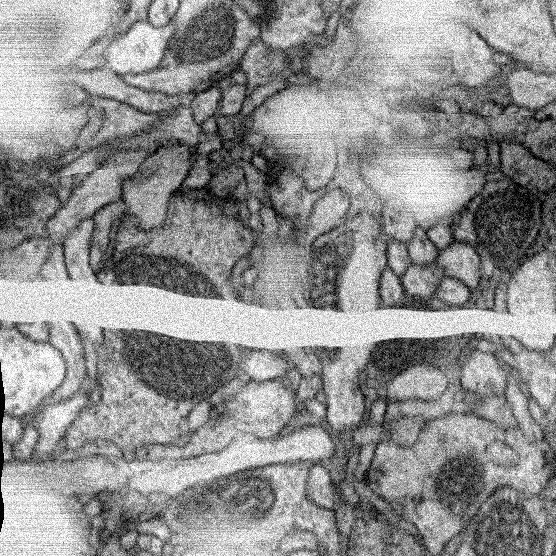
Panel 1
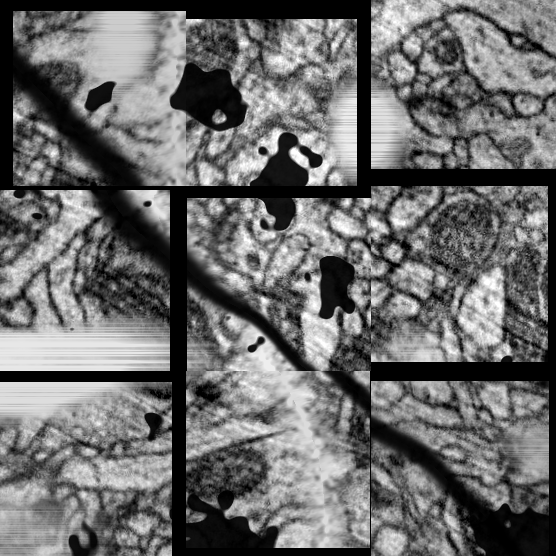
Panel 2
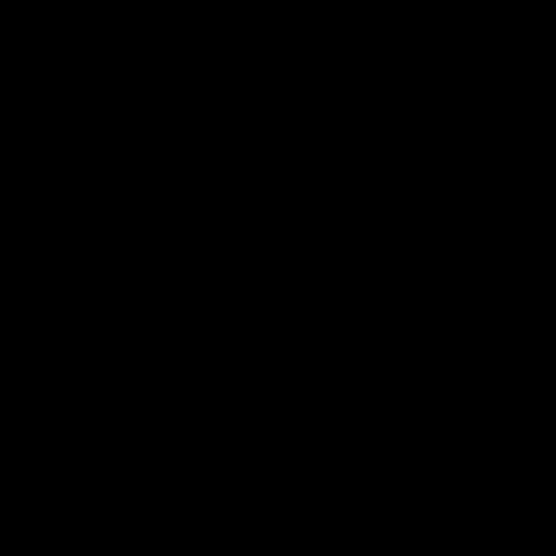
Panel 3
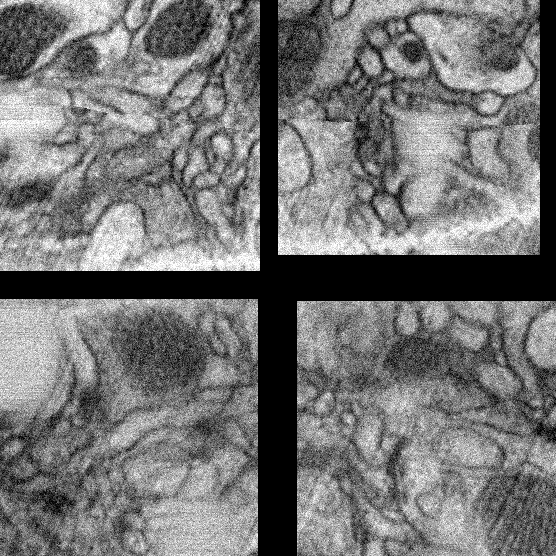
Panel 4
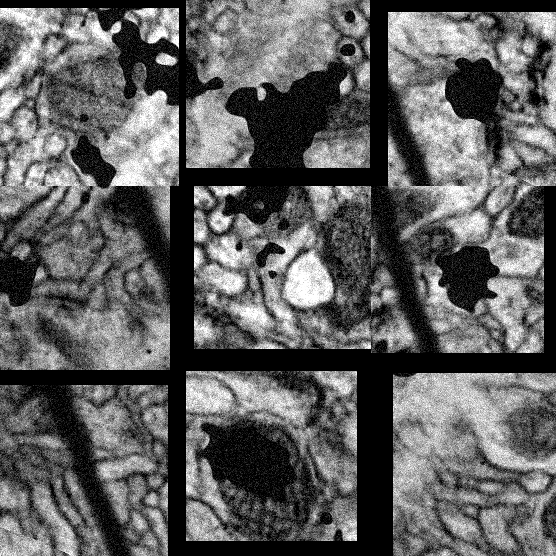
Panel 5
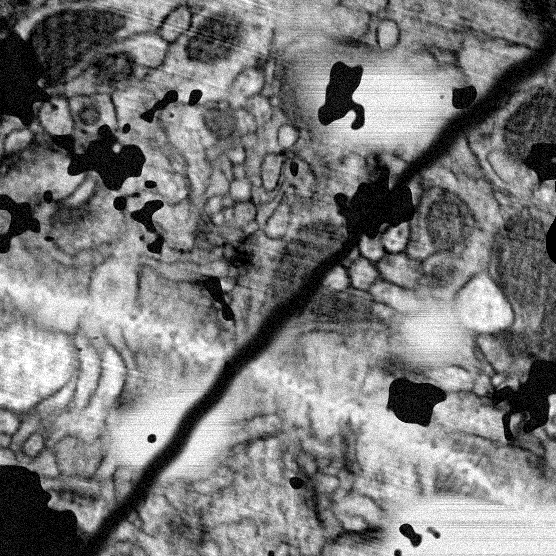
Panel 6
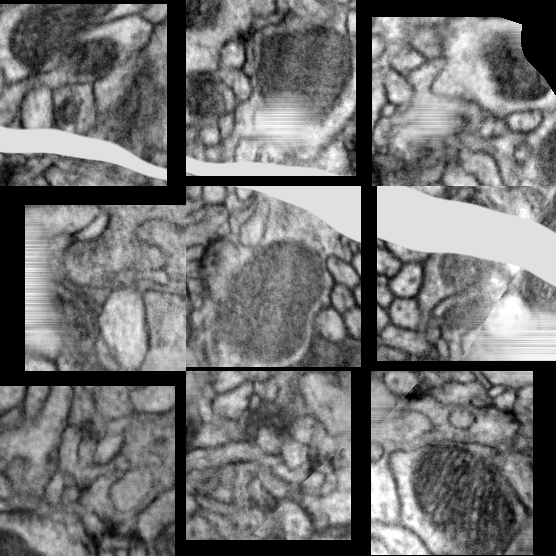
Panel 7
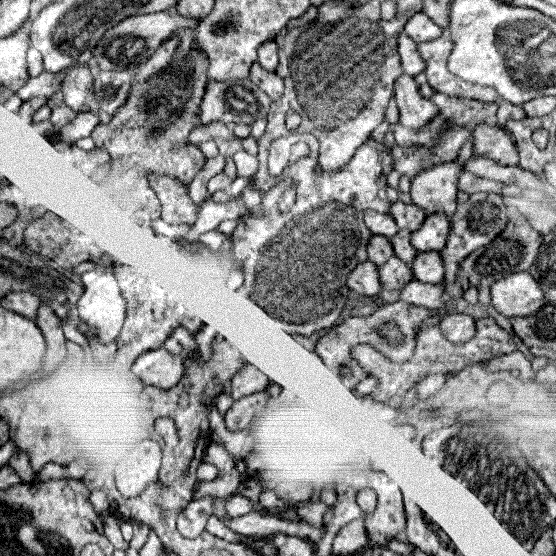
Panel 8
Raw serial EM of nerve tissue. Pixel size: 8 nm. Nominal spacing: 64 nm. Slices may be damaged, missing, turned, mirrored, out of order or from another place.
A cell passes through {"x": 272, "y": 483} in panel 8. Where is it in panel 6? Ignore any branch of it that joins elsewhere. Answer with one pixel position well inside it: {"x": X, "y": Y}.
{"x": 308, "y": 467}

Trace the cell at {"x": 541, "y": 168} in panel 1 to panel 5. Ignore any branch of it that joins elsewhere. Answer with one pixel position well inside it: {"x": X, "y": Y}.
{"x": 494, "y": 520}

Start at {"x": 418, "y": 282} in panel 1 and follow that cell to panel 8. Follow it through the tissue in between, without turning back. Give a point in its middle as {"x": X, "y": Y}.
{"x": 395, "y": 275}

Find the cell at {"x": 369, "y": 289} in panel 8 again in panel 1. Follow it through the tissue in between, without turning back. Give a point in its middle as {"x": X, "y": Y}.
{"x": 392, "y": 294}

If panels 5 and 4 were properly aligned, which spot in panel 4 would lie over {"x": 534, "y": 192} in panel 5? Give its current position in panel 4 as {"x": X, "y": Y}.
{"x": 169, "y": 10}

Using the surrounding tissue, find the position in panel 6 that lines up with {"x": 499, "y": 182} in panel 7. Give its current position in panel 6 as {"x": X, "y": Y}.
{"x": 469, "y": 153}

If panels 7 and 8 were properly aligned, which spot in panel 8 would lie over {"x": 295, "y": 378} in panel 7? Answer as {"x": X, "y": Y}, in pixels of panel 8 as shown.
{"x": 341, "y": 350}

